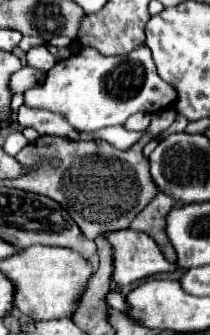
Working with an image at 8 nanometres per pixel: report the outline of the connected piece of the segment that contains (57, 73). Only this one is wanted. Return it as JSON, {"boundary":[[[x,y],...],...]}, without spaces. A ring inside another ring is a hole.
{"boundary":[[[84,47],[82,51],[58,61],[48,73],[44,83],[24,93],[26,107],[48,109],[64,113],[78,131],[98,131],[110,125],[122,125],[136,111],[156,113],[176,101],[176,89],[156,75],[150,49],[138,47],[134,53],[106,57],[96,49]]]}

